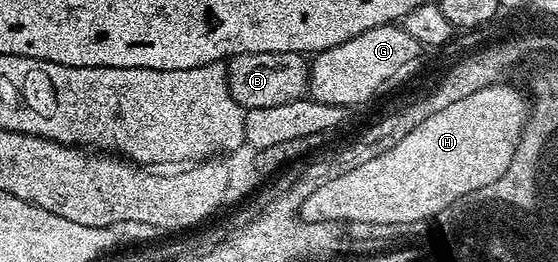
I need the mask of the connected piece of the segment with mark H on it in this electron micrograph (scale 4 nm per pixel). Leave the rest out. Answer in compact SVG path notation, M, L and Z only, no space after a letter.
M488 87L479 89L479 93L471 93L471 97L463 97L463 101L455 101L455 105L447 105L447 109L439 109L439 113L431 113L431 117L427 117L423 125L415 125L415 129L411 129L411 133L407 133L407 137L403 137L395 149L375 157L375 161L359 165L359 169L326 179L304 201L300 218L307 223L367 221L391 225L416 223L447 209L456 198L497 181L511 165L525 125L519 125L517 129L517 123L507 123L503 117L507 109L509 107L501 99L491 97L491 88Z

